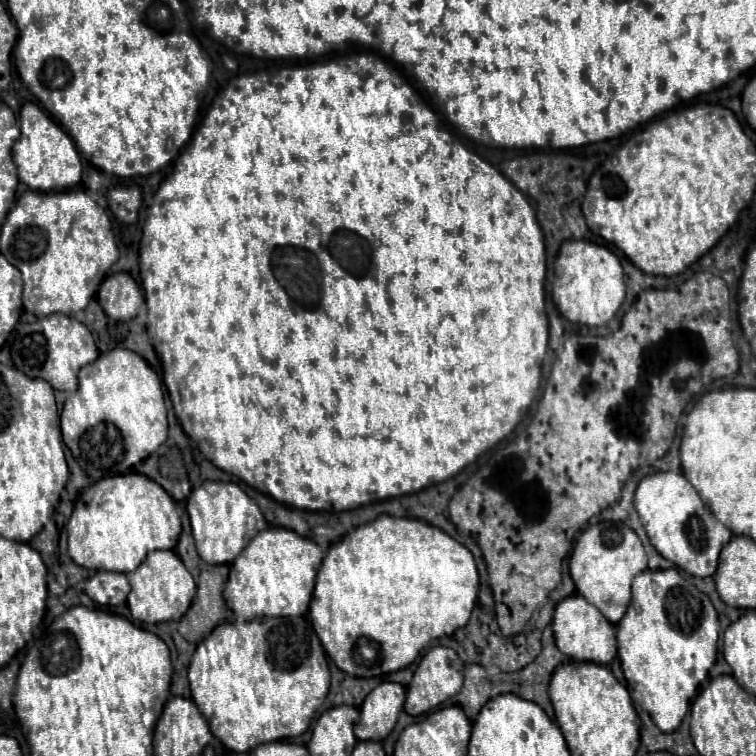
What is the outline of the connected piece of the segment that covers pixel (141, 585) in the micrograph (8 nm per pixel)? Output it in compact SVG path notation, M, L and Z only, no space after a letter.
M156 550L148 554L146 560L136 568L136 572L128 574L128 582L132 586L132 592L128 594L130 614L134 620L148 624L182 618L196 594L196 582L192 574L184 568L180 558L172 550Z

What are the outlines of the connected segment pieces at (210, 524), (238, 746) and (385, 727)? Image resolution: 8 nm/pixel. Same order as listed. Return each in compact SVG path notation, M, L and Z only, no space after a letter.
M204 482L188 498L188 516L196 550L208 564L232 564L250 544L256 532L266 530L266 520L258 506L232 482Z
M264 618L260 622L220 624L202 640L188 666L192 702L200 708L214 736L236 752L246 752L258 744L286 740L304 734L324 702L330 686L324 648L314 632L314 626L302 618Z
M396 682L378 684L366 698L360 710L360 722L354 732L358 740L382 742L396 726L400 708L404 704L404 688Z

